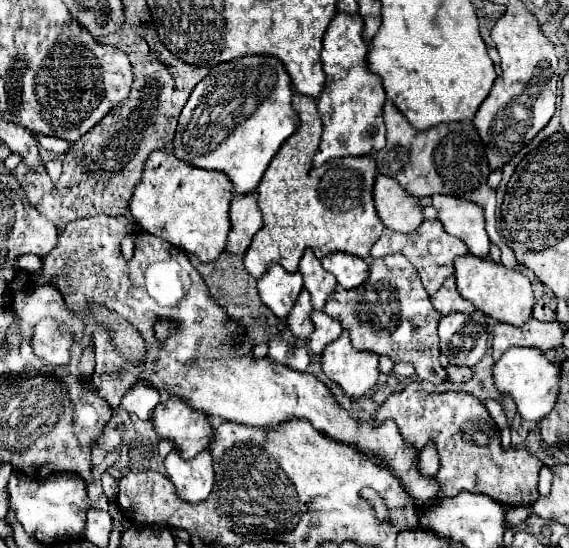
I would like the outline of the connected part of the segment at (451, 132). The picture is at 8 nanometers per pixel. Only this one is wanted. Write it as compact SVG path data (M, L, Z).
M390 104L384 106L384 124L386 124L386 146L376 154L378 172L390 176L400 182L400 186L414 198L446 194L456 198L466 198L478 204L486 216L486 232L490 240L498 246L504 246L496 226L496 192L486 186L488 180L488 162L484 156L482 140L472 124L456 122L456 124L440 124L430 128L428 132L416 132L404 114Z

